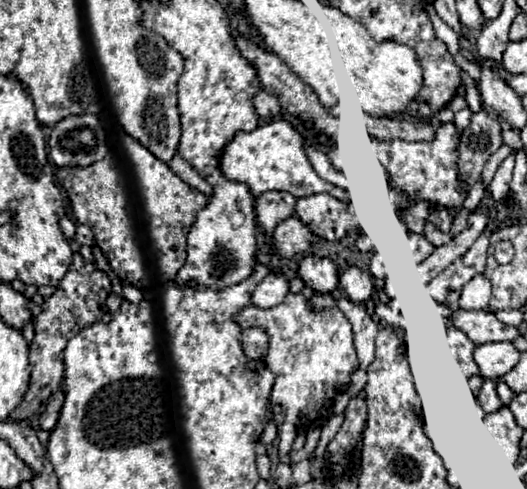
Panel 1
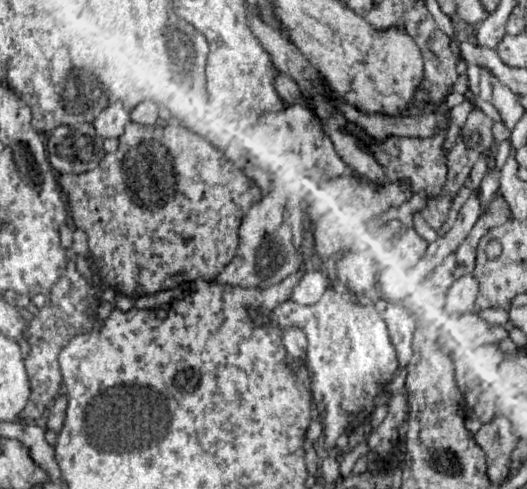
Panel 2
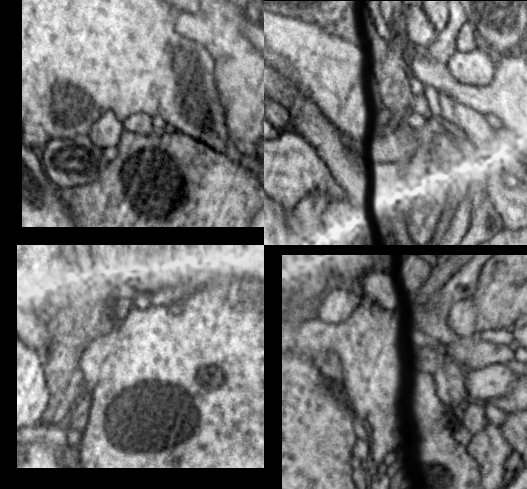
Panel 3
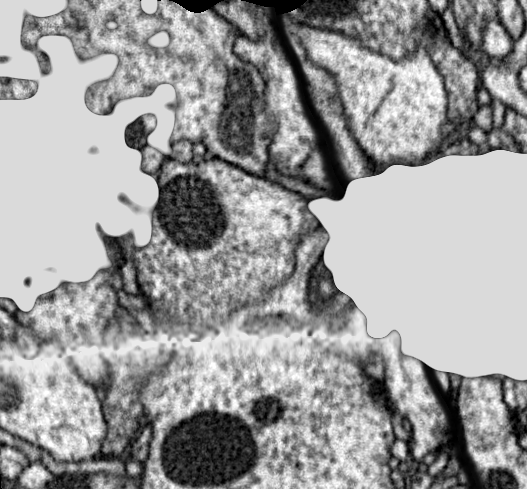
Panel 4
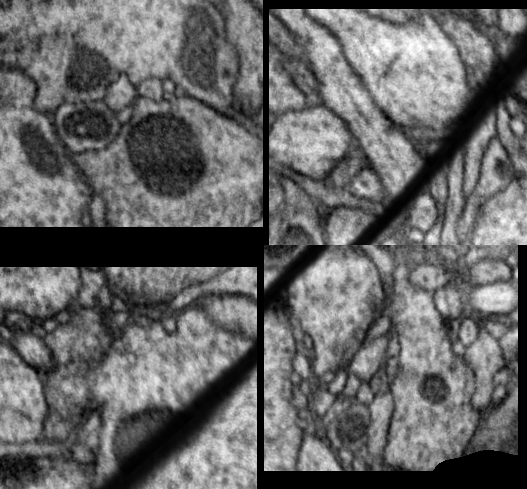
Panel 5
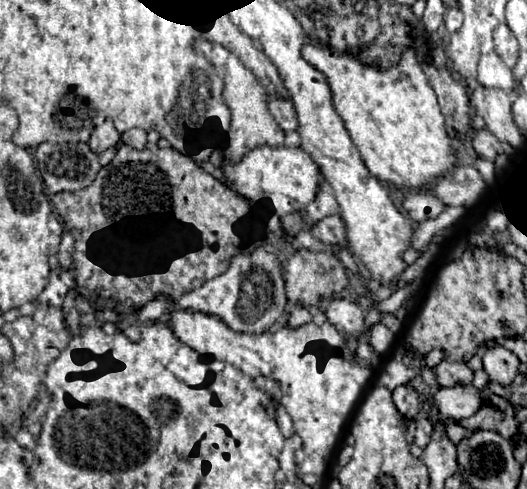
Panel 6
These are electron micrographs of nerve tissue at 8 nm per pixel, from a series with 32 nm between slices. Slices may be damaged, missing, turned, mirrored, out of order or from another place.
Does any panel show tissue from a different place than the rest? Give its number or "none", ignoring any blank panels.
none

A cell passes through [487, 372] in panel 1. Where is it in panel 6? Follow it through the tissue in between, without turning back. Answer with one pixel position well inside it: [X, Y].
[456, 404]

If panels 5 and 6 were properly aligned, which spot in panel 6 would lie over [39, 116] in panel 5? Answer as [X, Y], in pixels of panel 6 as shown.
[20, 150]

